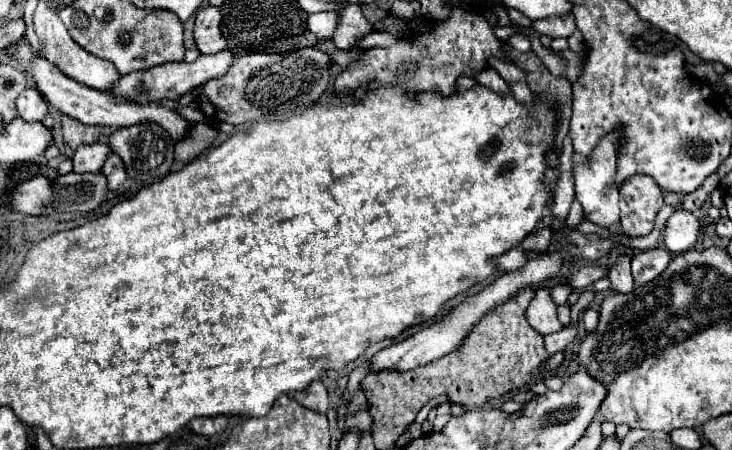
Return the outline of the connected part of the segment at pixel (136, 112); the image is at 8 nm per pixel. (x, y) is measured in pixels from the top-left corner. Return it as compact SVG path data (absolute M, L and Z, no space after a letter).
M20 39L18 45L14 47L14 55L16 61L32 75L36 87L40 89L40 93L46 97L46 101L50 105L54 105L54 109L58 109L60 113L78 119L84 125L110 125L110 127L128 127L128 125L136 125L136 123L144 123L144 121L156 121L160 123L164 129L168 129L168 133L178 141L184 137L184 133L188 131L190 123L184 121L174 109L168 107L160 107L158 103L148 103L148 105L136 105L136 103L128 103L122 101L120 97L110 97L110 93L106 91L96 91L96 89L88 89L86 85L80 85L78 81L70 79L68 75L60 73L60 69L56 69L56 65L52 65L48 59L34 59L32 51L30 51L30 43L26 39Z

